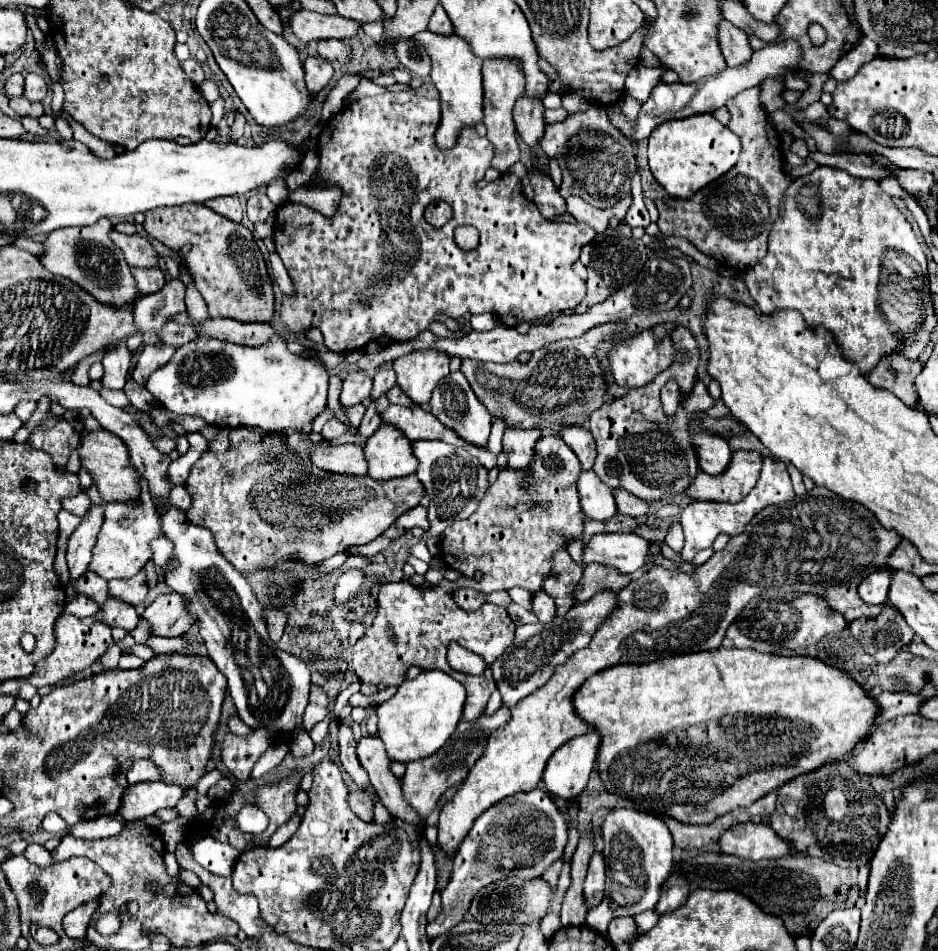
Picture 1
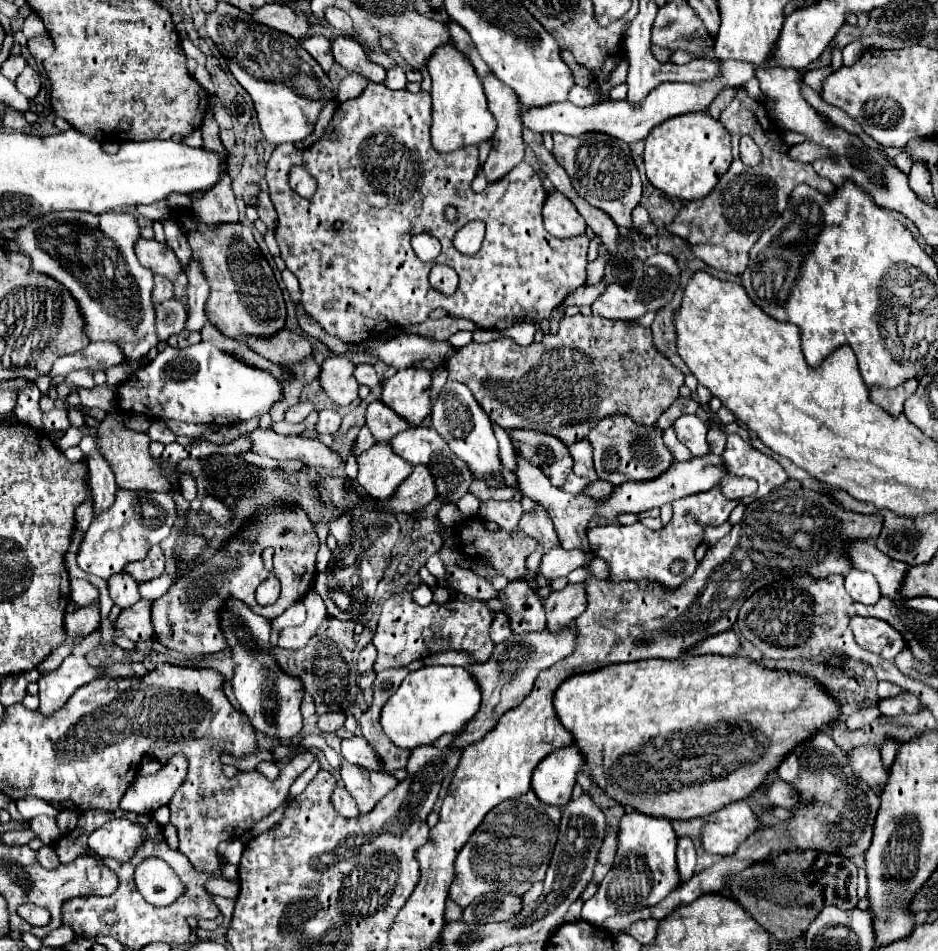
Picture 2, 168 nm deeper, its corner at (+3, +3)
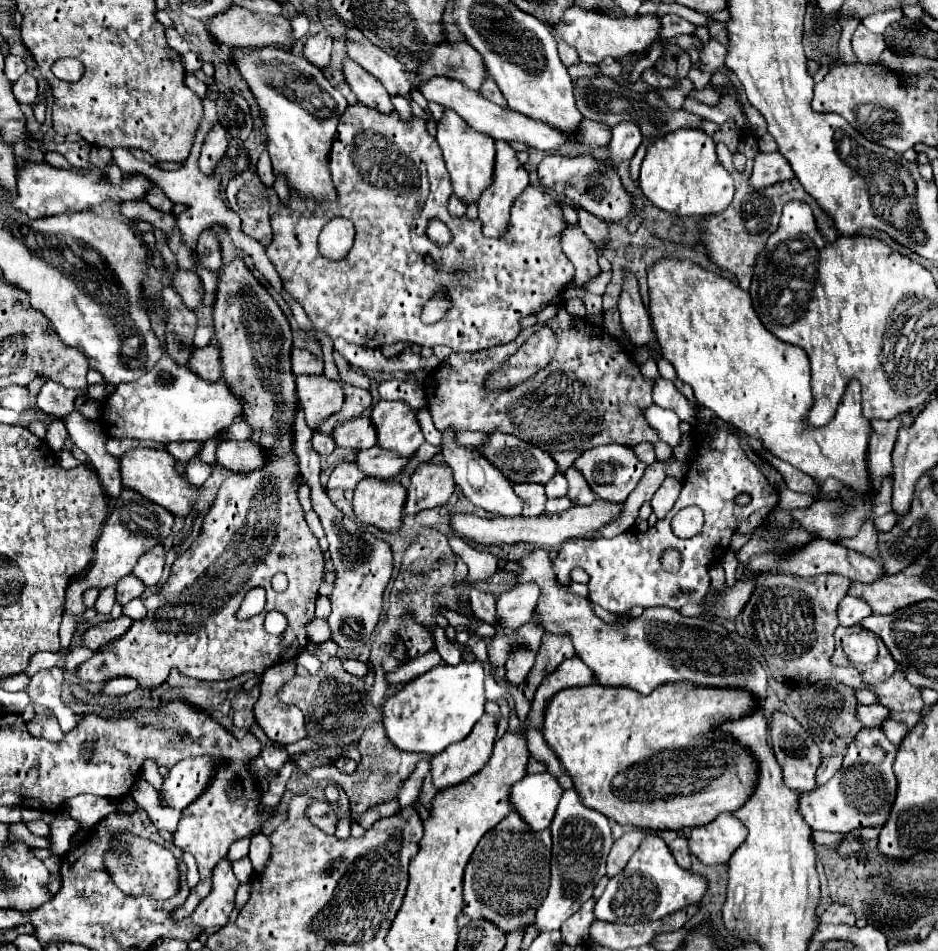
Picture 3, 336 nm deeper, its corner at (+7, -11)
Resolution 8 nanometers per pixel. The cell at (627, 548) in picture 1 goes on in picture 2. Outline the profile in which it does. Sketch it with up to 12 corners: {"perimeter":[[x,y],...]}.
{"perimeter":[[562,546],[542,556],[538,572],[546,580],[568,576],[586,562],[578,550]]}

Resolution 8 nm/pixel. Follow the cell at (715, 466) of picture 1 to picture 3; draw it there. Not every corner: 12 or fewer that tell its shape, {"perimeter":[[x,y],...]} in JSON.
{"perimeter":[[660,406],[646,414],[658,438],[670,448],[680,444],[680,418]]}

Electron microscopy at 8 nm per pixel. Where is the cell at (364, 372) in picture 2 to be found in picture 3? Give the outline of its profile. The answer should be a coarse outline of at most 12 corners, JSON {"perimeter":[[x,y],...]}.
{"perimeter":[[334,352],[342,382],[368,390],[370,378]]}

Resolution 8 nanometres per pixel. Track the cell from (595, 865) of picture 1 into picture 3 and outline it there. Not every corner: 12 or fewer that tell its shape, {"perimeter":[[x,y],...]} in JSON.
{"perimeter":[[654,830],[626,832],[614,842],[606,876],[616,874],[626,866],[642,838],[658,834]]}

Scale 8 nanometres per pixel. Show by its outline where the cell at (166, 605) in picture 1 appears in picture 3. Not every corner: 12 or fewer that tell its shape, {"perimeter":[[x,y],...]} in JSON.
{"perimeter":[[128,616],[100,622],[84,634],[84,646],[100,650],[128,632]]}

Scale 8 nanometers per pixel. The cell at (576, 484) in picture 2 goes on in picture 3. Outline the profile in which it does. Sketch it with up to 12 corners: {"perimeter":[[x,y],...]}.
{"perimeter":[[562,472],[548,482],[546,496],[562,498],[568,494],[568,482]]}

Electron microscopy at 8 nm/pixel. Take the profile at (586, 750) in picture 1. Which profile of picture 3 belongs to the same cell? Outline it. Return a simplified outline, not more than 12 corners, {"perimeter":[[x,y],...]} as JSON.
{"perimeter":[[528,774],[510,802],[534,830],[550,826],[564,790],[554,774]]}

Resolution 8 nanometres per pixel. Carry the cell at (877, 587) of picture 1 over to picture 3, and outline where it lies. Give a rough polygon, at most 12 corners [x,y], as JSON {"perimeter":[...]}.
{"perimeter":[[846,594],[838,606],[840,626],[870,616],[870,606]]}

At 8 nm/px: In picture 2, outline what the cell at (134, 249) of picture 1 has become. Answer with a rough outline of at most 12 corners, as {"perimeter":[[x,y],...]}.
{"perimeter":[[140,238],[136,254],[142,266],[172,282],[184,274],[168,244]]}

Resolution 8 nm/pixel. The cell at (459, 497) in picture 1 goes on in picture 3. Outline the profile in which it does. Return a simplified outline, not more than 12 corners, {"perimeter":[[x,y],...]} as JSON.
{"perimeter":[[372,446],[356,454],[366,476],[394,478],[412,456]]}

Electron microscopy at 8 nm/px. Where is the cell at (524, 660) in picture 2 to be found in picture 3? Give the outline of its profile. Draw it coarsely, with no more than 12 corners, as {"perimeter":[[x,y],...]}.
{"perimeter":[[496,718],[430,760],[444,790],[476,774],[492,756]]}

